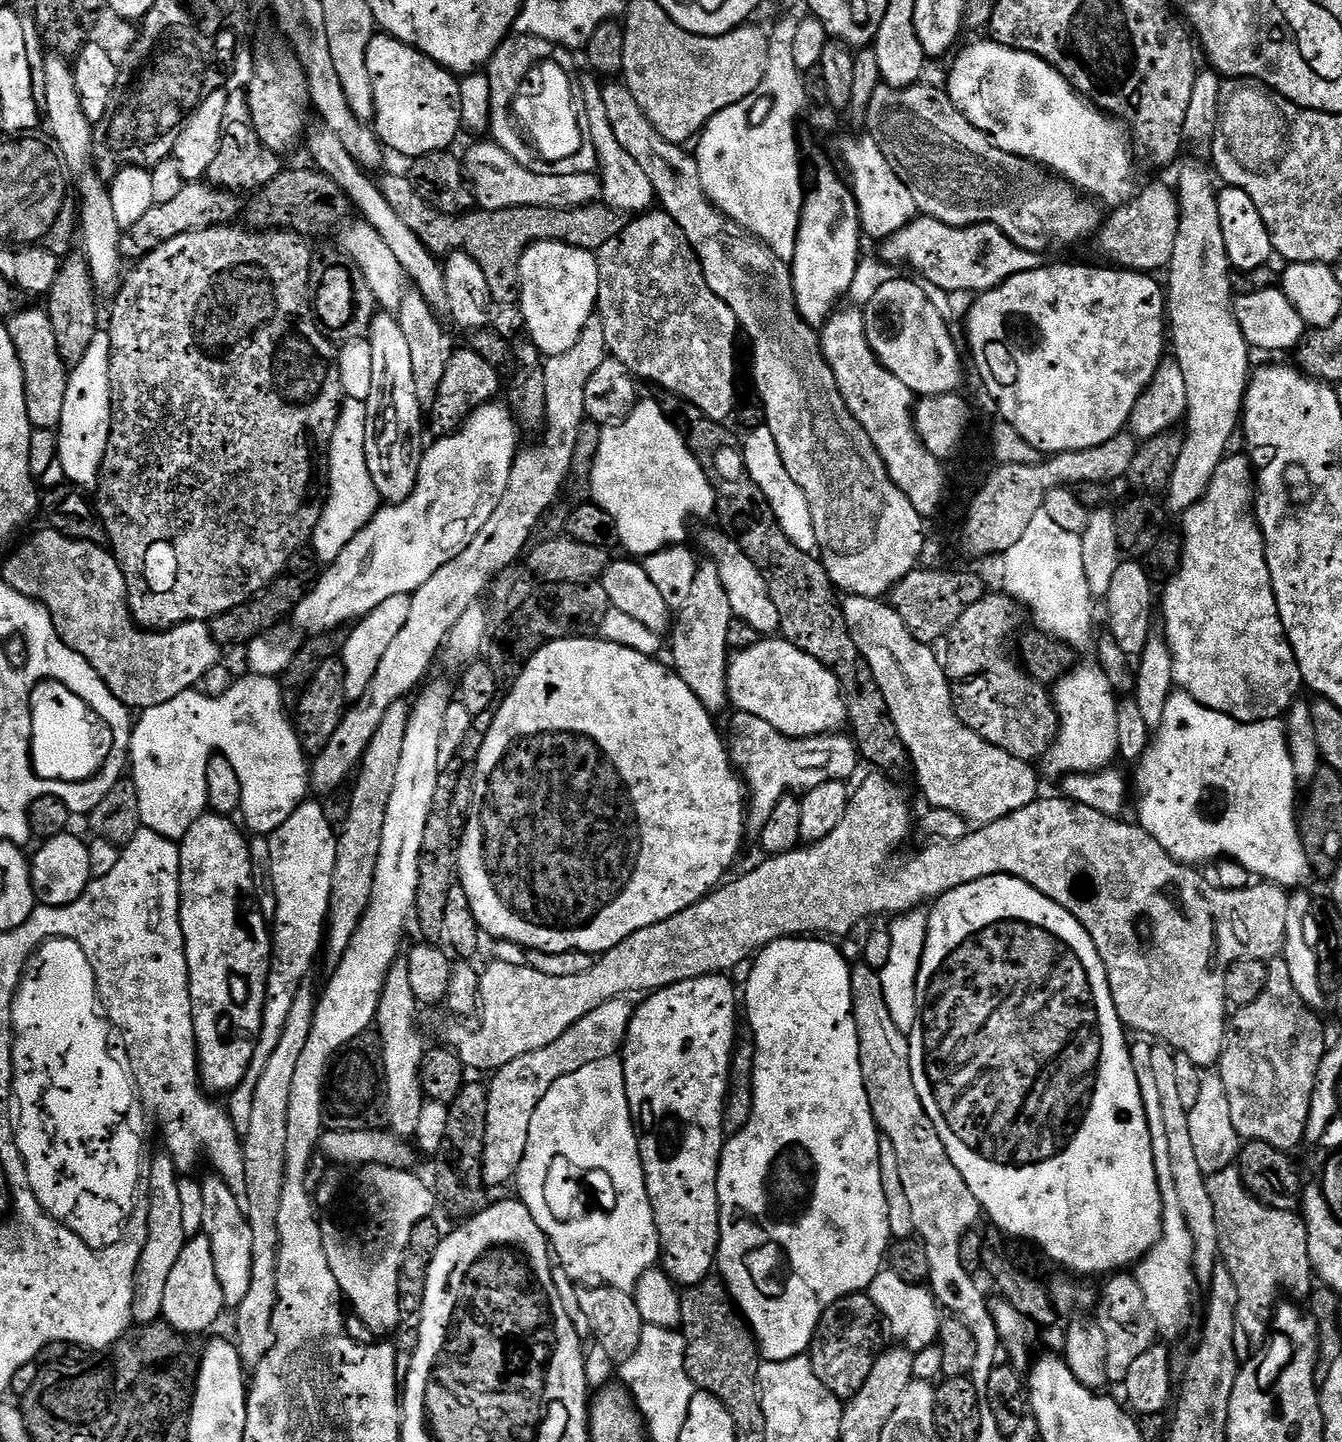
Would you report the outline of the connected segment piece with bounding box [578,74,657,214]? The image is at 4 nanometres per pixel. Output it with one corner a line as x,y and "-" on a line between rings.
587,75
578,80
578,96
582,101
582,120
586,125
590,148
597,152
600,194
603,203
615,212
643,214
657,203
654,186
650,186
650,178
646,178
646,170
642,170
642,166
638,166
638,162
634,162
634,158
626,154
618,138
614,138
610,117
606,114
606,102
602,102
604,90
601,81
595,75

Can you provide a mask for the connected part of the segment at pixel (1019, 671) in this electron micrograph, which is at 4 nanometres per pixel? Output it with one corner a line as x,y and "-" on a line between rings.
985,594
978,602
974,602
974,606
970,606
970,610
966,610
966,614
962,614
962,618
958,618
958,622
954,622
946,637
948,653
942,656
942,671
950,681
956,716
966,727
974,730
974,734
986,742
1006,750
1006,754
1014,758
1040,762
1056,742
1060,715
1056,713
1053,693
1022,667
1013,649
1012,652
1008,649
1012,635
1013,640
1017,635
1016,627
1020,624
1019,612
1022,612
1022,608
1011,596
999,595

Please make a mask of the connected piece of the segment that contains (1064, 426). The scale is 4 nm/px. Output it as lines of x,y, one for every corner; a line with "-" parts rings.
1052,264
1049,268
1041,266
1029,272
1014,274
1014,278
1002,282
998,287
979,293
968,312
968,344
972,347
972,360
989,394
996,399
997,410
1004,415
1001,416
1003,423
1014,426
1020,437
1042,454
1090,450
1121,435
1128,428
1128,420
1138,398
1150,386
1154,374
1166,360
1166,292
1161,281
1159,284
1155,275
1146,272
1121,270
1116,266
1104,267
1108,268
1087,268
1084,264

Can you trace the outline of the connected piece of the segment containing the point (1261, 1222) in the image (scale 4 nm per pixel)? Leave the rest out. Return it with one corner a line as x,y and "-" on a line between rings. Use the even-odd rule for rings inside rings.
1236,1166
1209,1176
1208,1189
1210,1202
1214,1202
1214,1222
1220,1239
1218,1256
1238,1286
1236,1323
1248,1324
1249,1330
1256,1332
1260,1324
1267,1325
1271,1321
1276,1305
1281,1303
1280,1288
1289,1292
1292,1295
1289,1297
1296,1302
1307,1301
1314,1291
1306,1226
1295,1211
1272,1209
1252,1196

